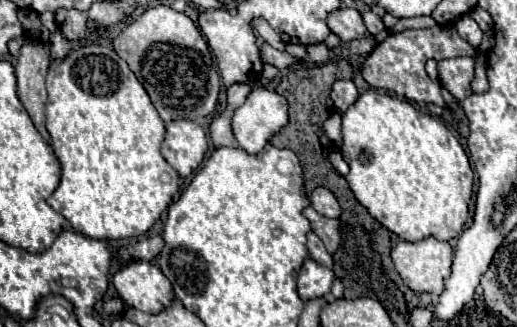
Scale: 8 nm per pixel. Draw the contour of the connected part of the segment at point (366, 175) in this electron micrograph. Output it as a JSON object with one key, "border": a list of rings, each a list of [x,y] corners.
{"border":[[[368,90],[342,114],[342,134],[346,144],[344,160],[350,166],[346,176],[348,186],[356,200],[382,226],[406,242],[418,242],[426,236],[438,236],[438,240],[448,242],[458,236],[470,216],[468,204],[474,188],[474,172],[462,144],[442,122],[416,110],[410,102]]]}

